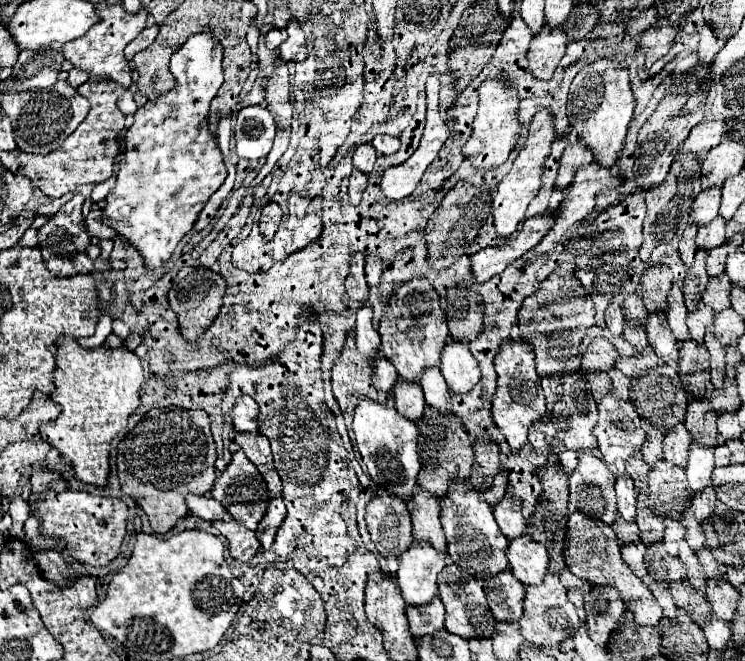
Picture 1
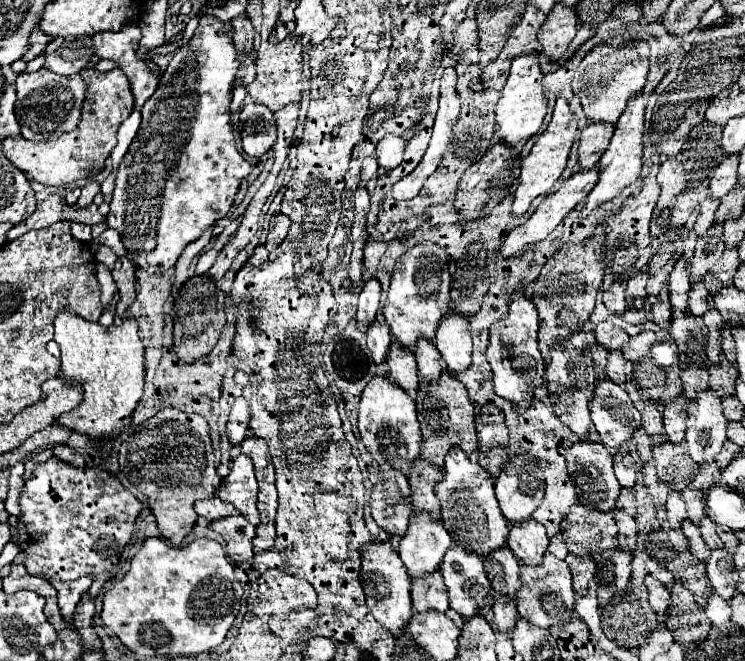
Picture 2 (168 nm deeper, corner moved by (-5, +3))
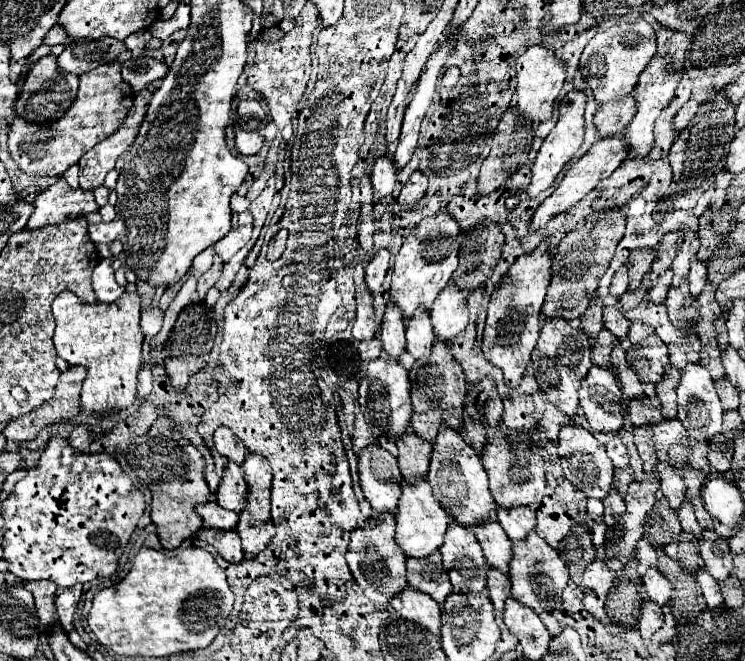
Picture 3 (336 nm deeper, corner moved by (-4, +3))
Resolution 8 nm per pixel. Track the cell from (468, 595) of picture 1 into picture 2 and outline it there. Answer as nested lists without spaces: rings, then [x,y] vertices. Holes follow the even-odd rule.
[[[451,548],[443,562],[441,562],[441,572],[443,572],[443,580],[449,592],[449,604],[455,612],[459,612],[459,616],[463,618],[471,618],[471,616],[491,616],[491,608],[495,602],[495,590],[491,588],[485,572],[483,572],[483,560],[479,556],[475,556],[473,552],[467,552],[463,548]]]

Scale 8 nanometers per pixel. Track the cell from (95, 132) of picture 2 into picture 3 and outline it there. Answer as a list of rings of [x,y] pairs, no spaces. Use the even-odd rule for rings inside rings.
[[[112,62],[82,74],[80,90],[74,104],[68,108],[68,112],[64,112],[60,120],[50,126],[36,126],[24,122],[20,120],[20,116],[14,118],[8,134],[8,150],[22,172],[40,176],[62,176],[90,148],[94,148],[98,142],[102,142],[120,128],[126,112],[130,110],[130,104],[134,102],[134,92],[122,80],[120,70],[122,64]]]

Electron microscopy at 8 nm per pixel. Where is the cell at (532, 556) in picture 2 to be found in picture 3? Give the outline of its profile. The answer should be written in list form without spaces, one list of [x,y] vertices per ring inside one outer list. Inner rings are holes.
[[[498,508],[498,522],[510,540],[524,540],[526,534],[536,526],[536,518],[530,508]]]

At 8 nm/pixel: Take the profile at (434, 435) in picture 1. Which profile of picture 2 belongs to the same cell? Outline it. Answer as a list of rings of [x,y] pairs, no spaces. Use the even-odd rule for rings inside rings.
[[[443,372],[437,384],[421,382],[415,402],[417,402],[421,432],[423,432],[423,448],[421,448],[423,460],[443,468],[443,460],[451,448],[461,448],[465,454],[473,454],[479,450],[479,442],[475,434],[475,408],[467,396],[465,386],[457,378]]]

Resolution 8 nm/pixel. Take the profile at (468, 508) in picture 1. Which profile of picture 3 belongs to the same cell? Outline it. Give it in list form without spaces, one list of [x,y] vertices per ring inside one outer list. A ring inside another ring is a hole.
[[[442,424],[442,428],[438,430],[438,436],[432,444],[432,454],[430,454],[430,468],[428,468],[428,482],[432,484],[434,496],[438,498],[438,502],[442,504],[442,508],[460,524],[476,524],[482,518],[492,518],[496,512],[496,504],[492,494],[488,492],[488,476],[482,468],[482,462],[478,458],[478,454],[474,452],[472,446],[468,446],[464,442],[464,438],[458,434],[458,430],[454,428],[446,428]]]

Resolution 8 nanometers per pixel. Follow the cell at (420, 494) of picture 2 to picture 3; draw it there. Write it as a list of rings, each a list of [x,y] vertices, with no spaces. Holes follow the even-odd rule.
[[[412,430],[402,436],[402,440],[396,440],[398,446],[398,464],[404,480],[408,484],[414,484],[414,480],[422,480],[428,472],[430,452],[432,444],[428,440],[422,440]]]

